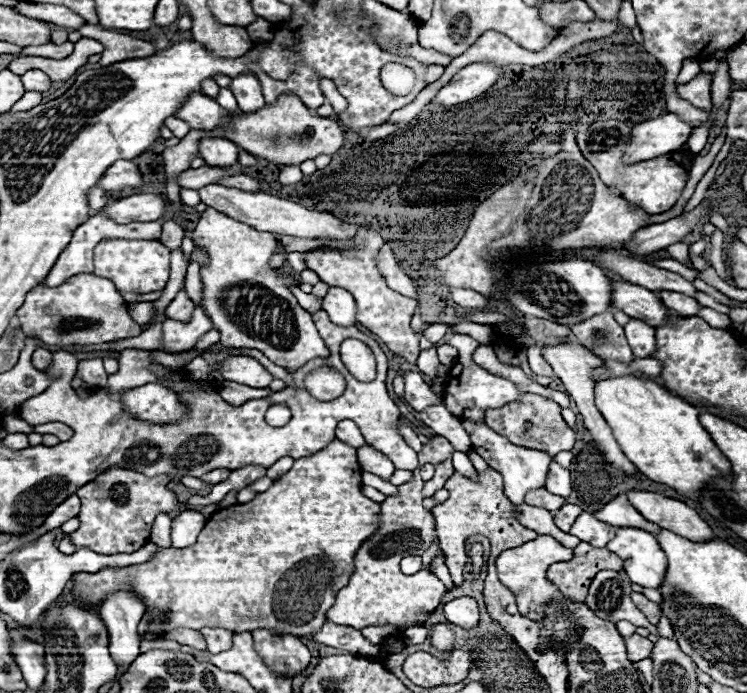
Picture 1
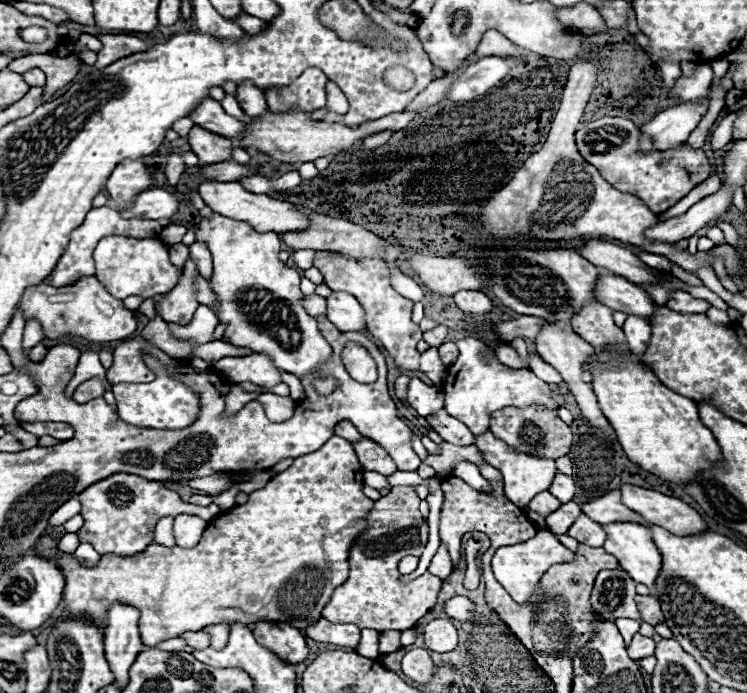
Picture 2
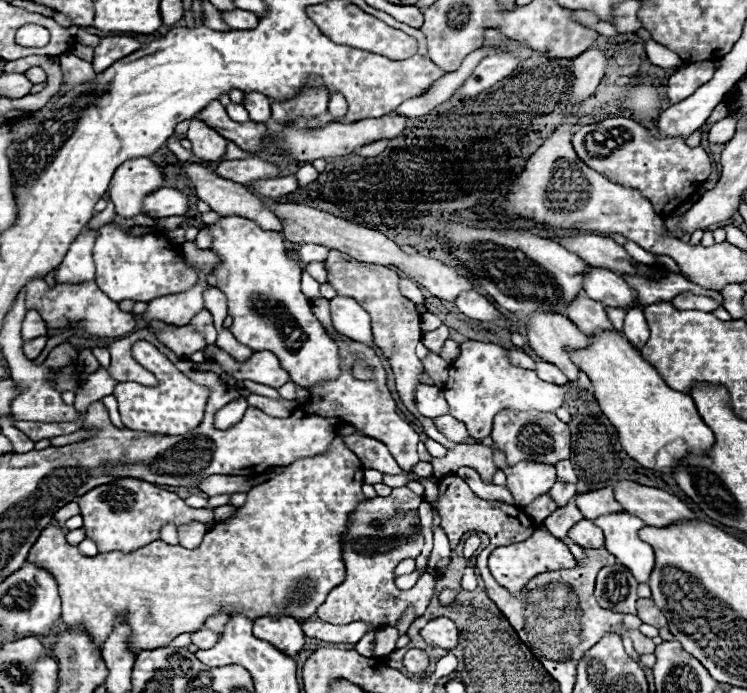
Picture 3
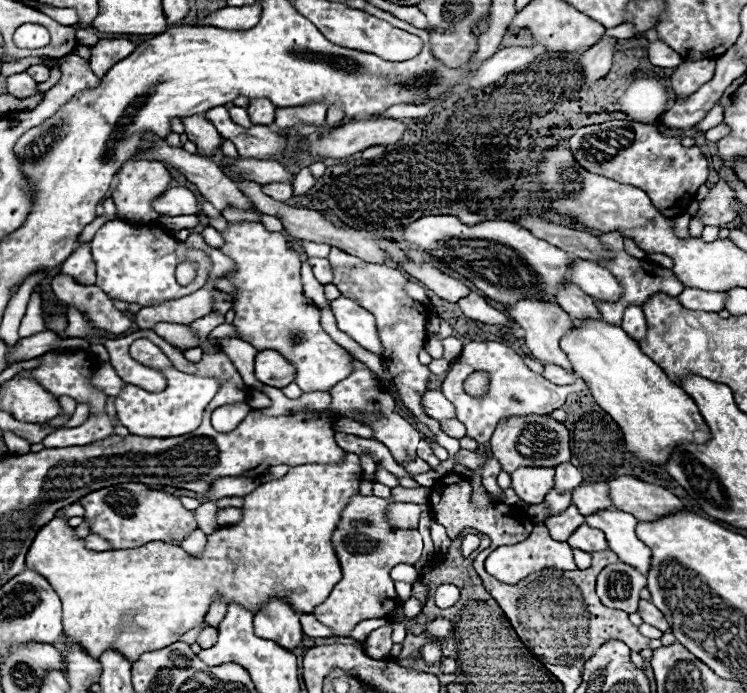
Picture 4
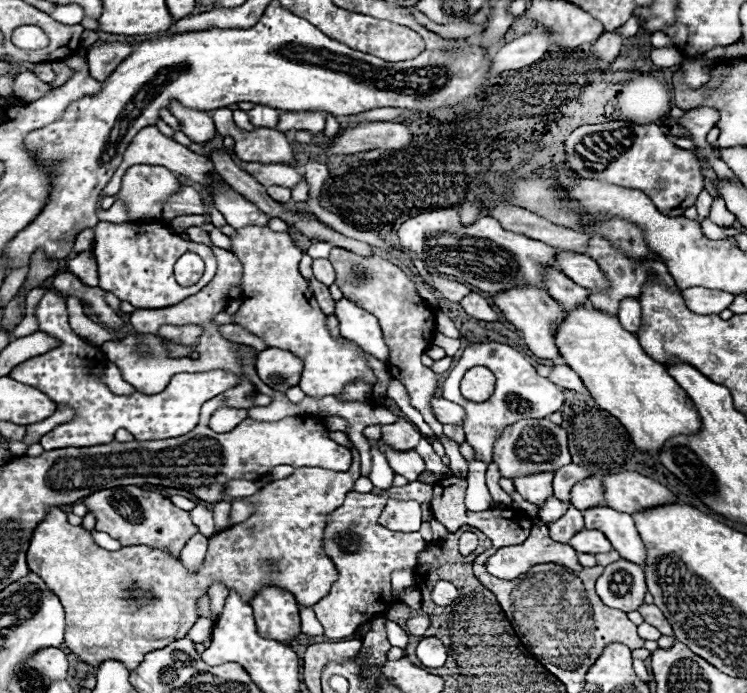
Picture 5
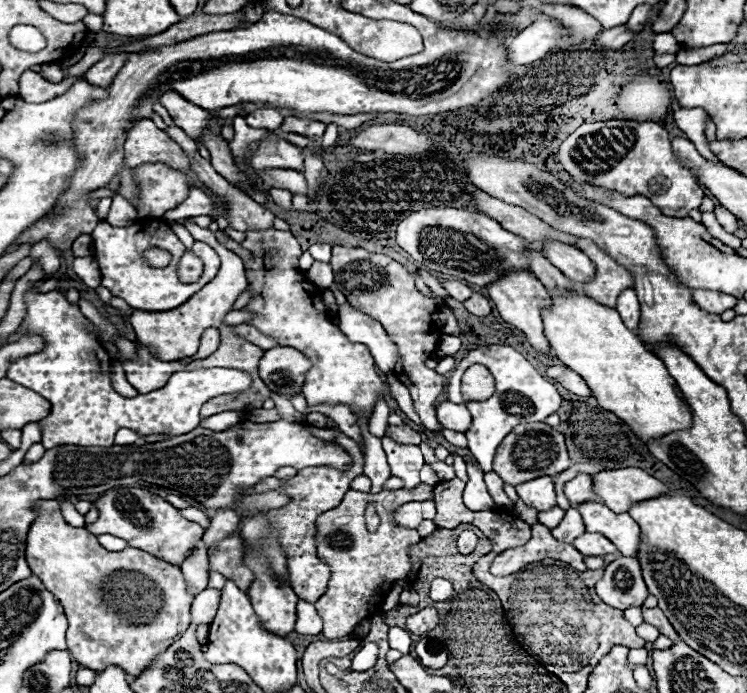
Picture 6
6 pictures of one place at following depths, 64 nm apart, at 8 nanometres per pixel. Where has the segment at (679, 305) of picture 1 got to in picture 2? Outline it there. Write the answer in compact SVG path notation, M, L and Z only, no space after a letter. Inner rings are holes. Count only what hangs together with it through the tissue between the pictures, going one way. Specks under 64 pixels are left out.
M672 292L670 294L670 300L666 302L668 308L676 310L676 312L694 312L694 314L702 314L706 312L710 306L710 302L706 300L700 300L700 298L692 298L688 292Z

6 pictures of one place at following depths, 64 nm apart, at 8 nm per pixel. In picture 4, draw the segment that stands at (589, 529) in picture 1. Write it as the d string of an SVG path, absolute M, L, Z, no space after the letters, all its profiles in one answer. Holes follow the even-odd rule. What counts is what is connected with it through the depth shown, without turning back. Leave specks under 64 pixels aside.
M582 524L568 540L568 544L572 548L578 548L578 550L584 550L584 552L602 552L602 550L608 550L608 544L606 544L606 538L604 534L598 530L598 528L590 528L586 524Z

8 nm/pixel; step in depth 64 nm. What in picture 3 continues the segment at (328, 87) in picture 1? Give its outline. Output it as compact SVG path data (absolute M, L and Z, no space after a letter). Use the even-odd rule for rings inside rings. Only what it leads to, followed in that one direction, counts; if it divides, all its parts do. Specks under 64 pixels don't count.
M332 94L328 102L328 114L330 116L344 116L346 114L346 100L342 94Z

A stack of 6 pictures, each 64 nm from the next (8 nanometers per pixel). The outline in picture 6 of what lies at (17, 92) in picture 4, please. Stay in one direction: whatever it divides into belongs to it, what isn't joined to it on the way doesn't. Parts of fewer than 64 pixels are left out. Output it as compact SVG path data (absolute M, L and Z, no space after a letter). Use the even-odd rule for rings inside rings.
M26 70L20 78L18 96L22 94L22 100L26 100L26 102L46 102L46 100L52 100L54 96L60 96L62 92L66 92L70 88L70 84L74 84L80 78L82 76L70 76L70 78L64 78L60 84L52 84L52 82L44 80L38 72Z

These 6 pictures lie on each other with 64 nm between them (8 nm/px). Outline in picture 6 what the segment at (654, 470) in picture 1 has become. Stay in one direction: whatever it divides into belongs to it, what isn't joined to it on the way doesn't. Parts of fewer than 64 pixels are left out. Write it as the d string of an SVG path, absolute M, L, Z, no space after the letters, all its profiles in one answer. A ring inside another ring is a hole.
M564 292L560 296L550 294L550 306L542 308L542 320L544 320L544 332L550 340L550 348L554 356L564 362L570 370L578 372L586 384L590 386L594 398L598 404L610 412L614 412L618 418L622 418L626 424L630 424L632 432L644 442L652 438L660 438L662 434L670 434L674 430L690 428L690 408L682 394L678 392L678 386L674 378L668 374L664 362L654 356L642 340L624 326L622 318L614 308L608 308L594 298L586 296L584 292Z

